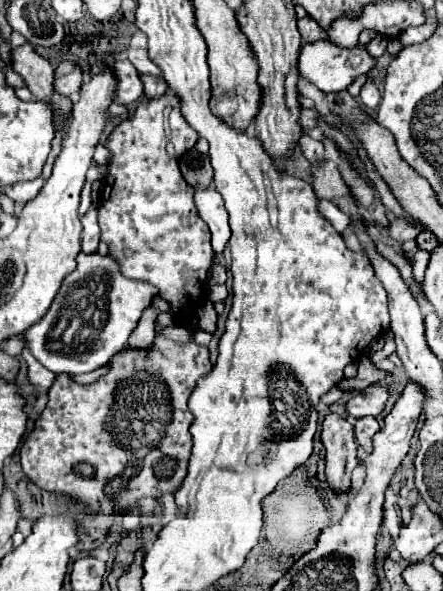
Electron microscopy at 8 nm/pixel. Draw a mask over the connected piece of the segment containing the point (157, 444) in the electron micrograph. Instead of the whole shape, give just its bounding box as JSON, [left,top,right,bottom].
[21,339,211,513]

